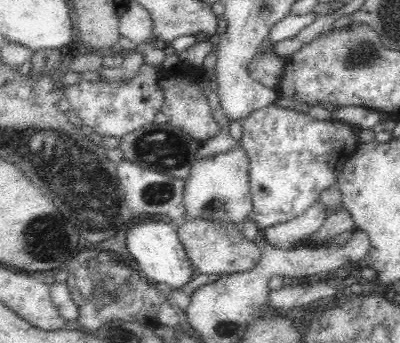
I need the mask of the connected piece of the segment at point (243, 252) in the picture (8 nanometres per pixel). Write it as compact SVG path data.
M192 220L177 228L177 234L195 276L230 275L248 272L260 263L261 251L248 242L237 226L232 223L215 223L208 220Z

